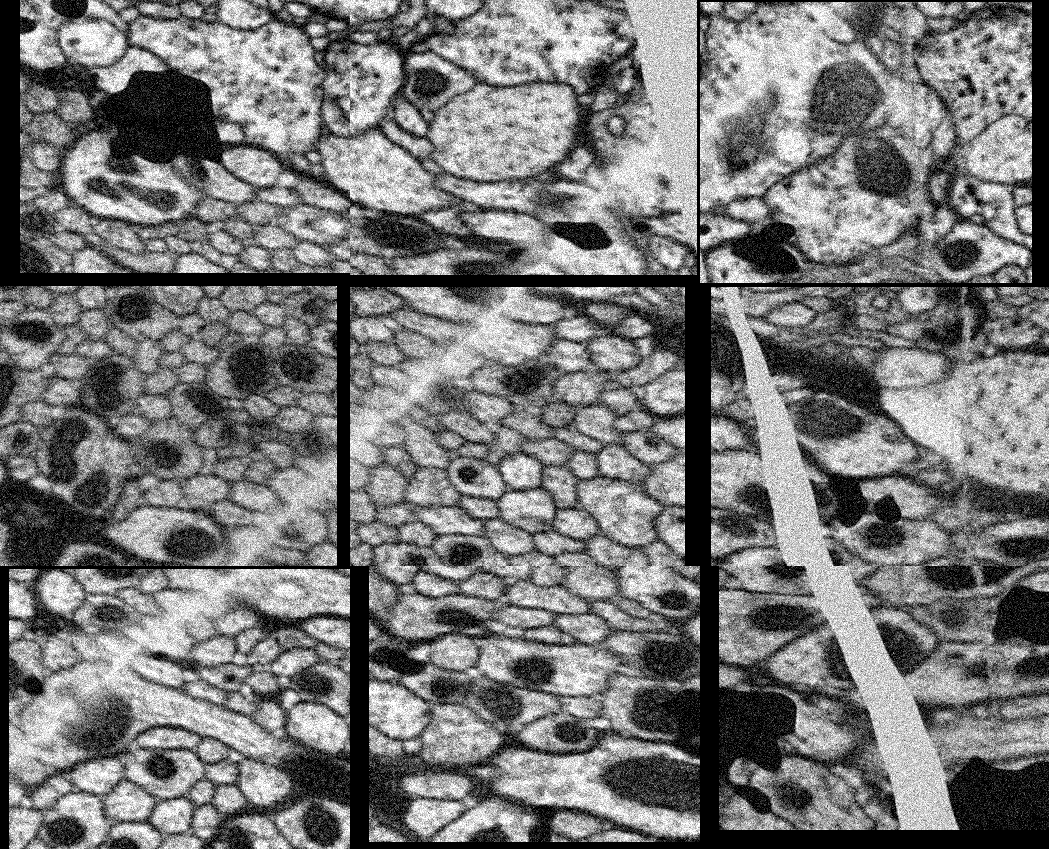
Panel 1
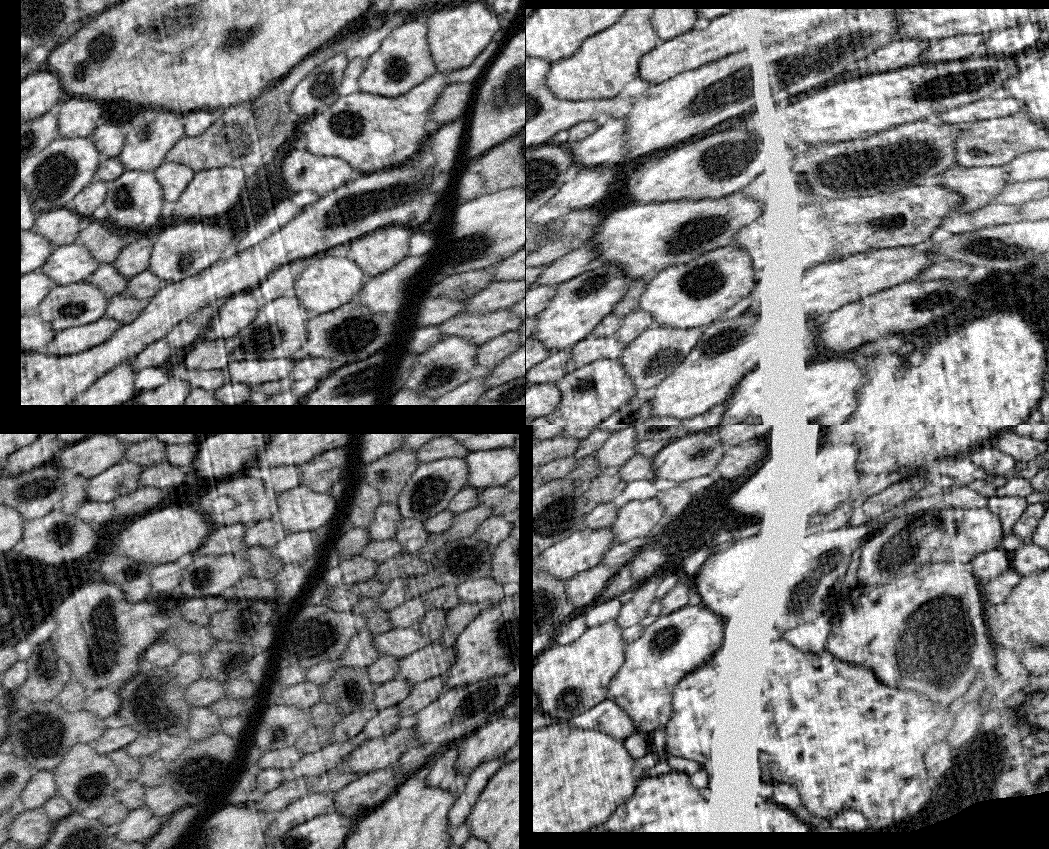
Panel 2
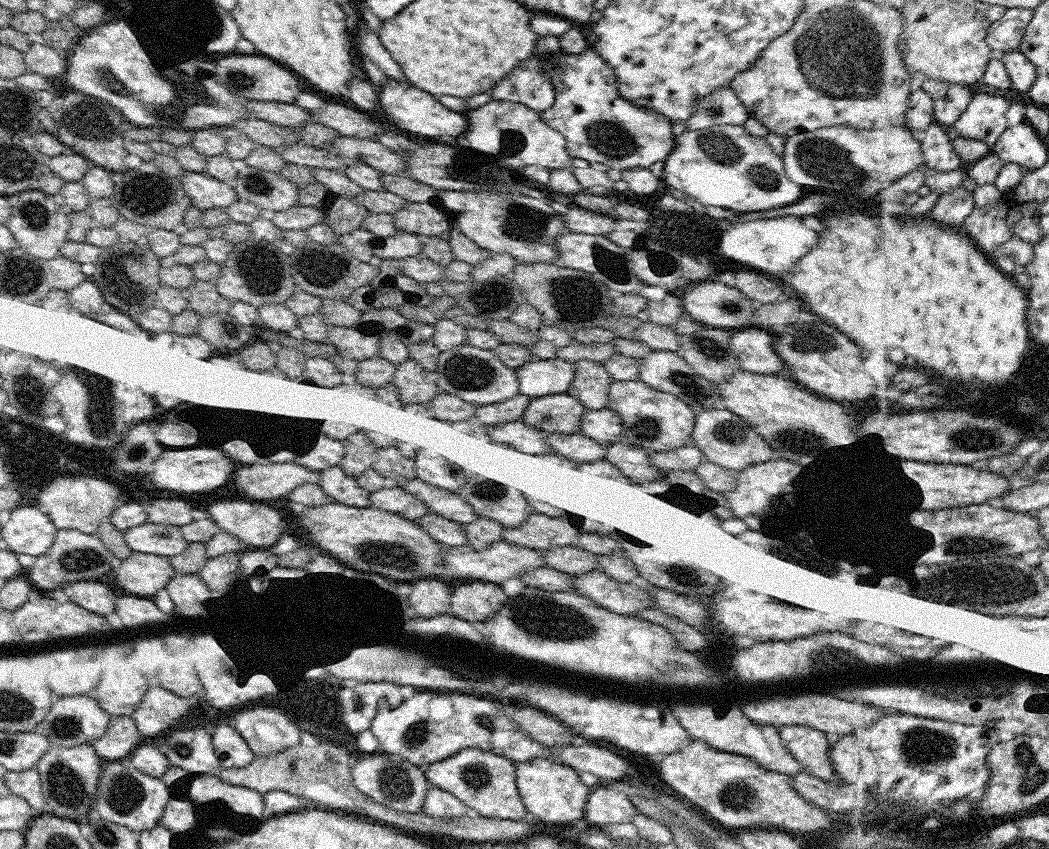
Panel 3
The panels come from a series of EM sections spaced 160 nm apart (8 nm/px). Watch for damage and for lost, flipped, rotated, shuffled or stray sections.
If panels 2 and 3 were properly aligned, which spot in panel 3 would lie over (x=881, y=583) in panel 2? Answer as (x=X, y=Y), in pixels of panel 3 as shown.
(x=805, y=140)

